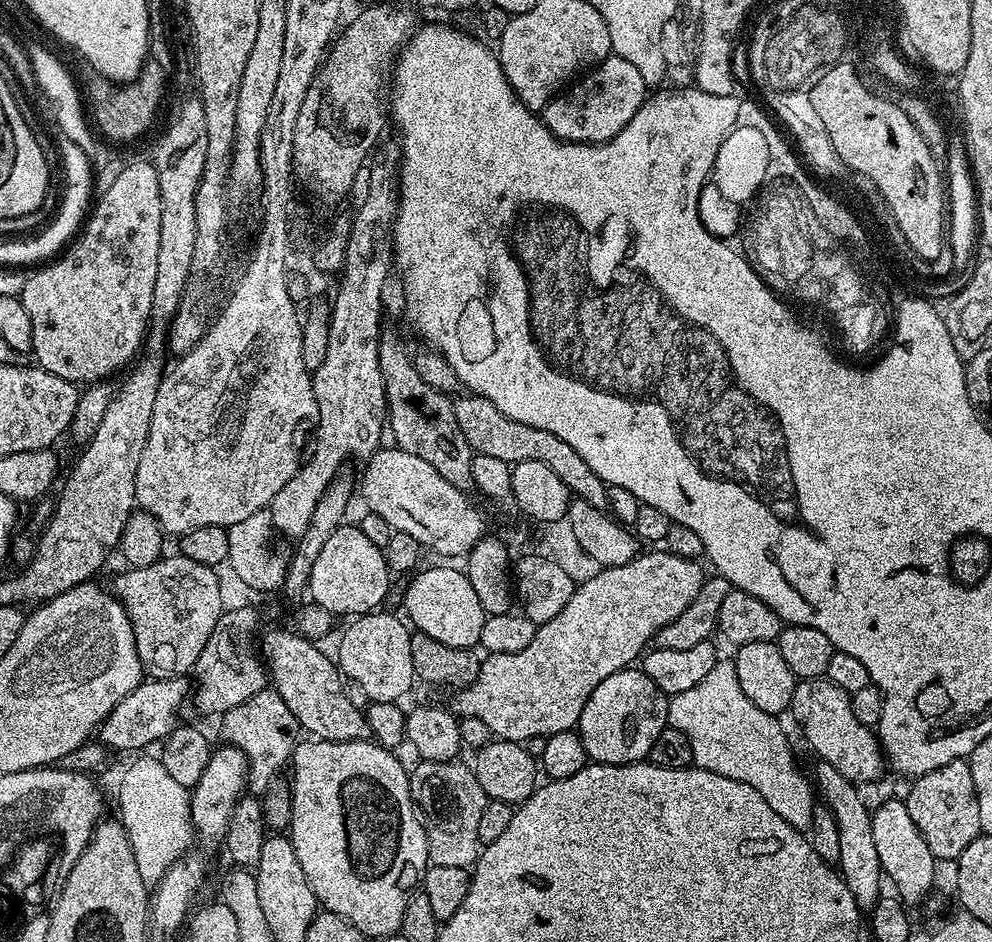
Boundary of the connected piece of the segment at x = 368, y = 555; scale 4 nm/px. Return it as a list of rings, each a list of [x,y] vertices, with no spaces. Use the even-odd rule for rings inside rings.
[[[341,526],[326,538],[326,544],[319,551],[310,570],[307,591],[312,592],[311,603],[332,613],[333,617],[355,618],[377,611],[383,605],[380,603],[388,596],[388,579],[390,573],[384,550],[374,546],[359,526]]]

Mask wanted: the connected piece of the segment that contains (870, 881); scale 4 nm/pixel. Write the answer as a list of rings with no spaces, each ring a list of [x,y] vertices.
[[[823,762],[817,765],[815,783],[818,785],[819,799],[831,810],[838,822],[838,843],[842,849],[838,871],[846,882],[846,890],[854,894],[857,907],[861,910],[871,910],[882,895],[882,889],[880,889],[882,869],[878,862],[878,849],[874,846],[872,813],[869,805],[864,805],[864,800],[860,797],[861,789],[853,781],[838,774],[834,766]]]

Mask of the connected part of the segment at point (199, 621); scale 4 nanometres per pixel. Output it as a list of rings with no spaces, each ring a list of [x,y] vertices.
[[[179,554],[167,556],[145,568],[129,567],[114,587],[132,620],[140,663],[145,673],[157,680],[184,676],[195,669],[222,611],[217,569]]]

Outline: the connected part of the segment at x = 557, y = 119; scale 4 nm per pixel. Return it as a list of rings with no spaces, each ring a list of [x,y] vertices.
[[[610,54],[591,70],[585,71],[571,86],[553,96],[542,109],[542,119],[559,140],[607,142],[624,129],[634,114],[638,114],[649,92],[650,85],[631,62]]]

